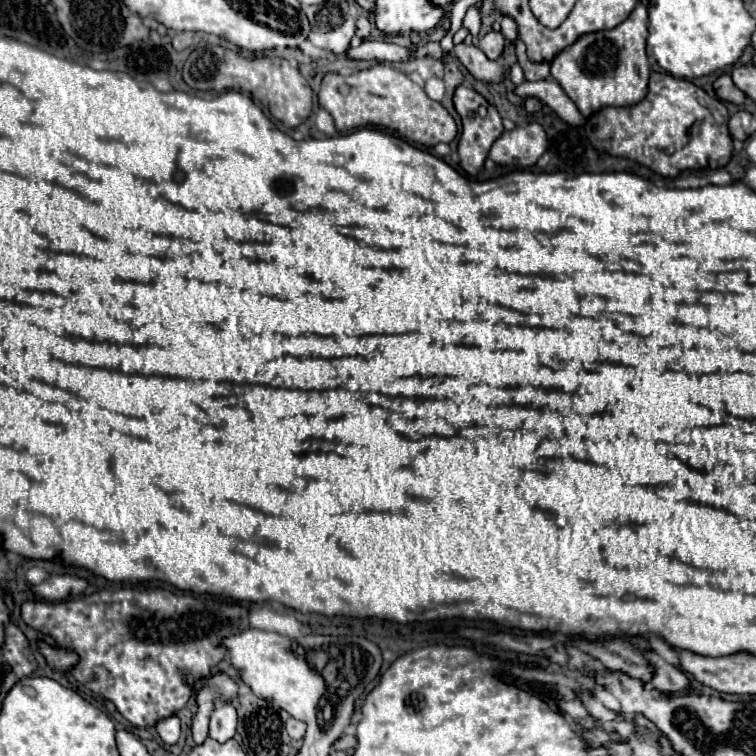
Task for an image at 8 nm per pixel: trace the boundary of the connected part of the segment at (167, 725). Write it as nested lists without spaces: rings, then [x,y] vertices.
[[[174,714],[174,716],[168,716],[160,722],[156,722],[156,732],[162,738],[162,742],[166,742],[168,746],[176,744],[178,738],[180,738],[180,720],[178,720],[178,716]]]

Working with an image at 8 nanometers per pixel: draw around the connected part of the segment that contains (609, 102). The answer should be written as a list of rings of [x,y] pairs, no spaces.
[[[638,4],[632,14],[612,30],[590,32],[580,36],[574,44],[564,48],[552,62],[550,74],[568,94],[568,98],[578,106],[584,118],[596,114],[606,106],[632,106],[644,100],[648,92],[648,6]]]

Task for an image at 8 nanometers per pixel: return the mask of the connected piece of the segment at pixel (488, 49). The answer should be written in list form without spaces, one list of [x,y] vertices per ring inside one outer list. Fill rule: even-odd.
[[[488,32],[484,38],[480,38],[480,50],[490,58],[496,60],[502,56],[506,48],[506,38],[502,32]]]

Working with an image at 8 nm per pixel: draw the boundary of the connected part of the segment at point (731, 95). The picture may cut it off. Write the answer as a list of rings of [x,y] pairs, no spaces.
[[[722,74],[716,78],[714,82],[714,92],[720,100],[726,100],[726,102],[734,102],[734,104],[742,104],[746,100],[746,94],[736,88],[736,84],[732,82],[732,78],[728,74]]]

